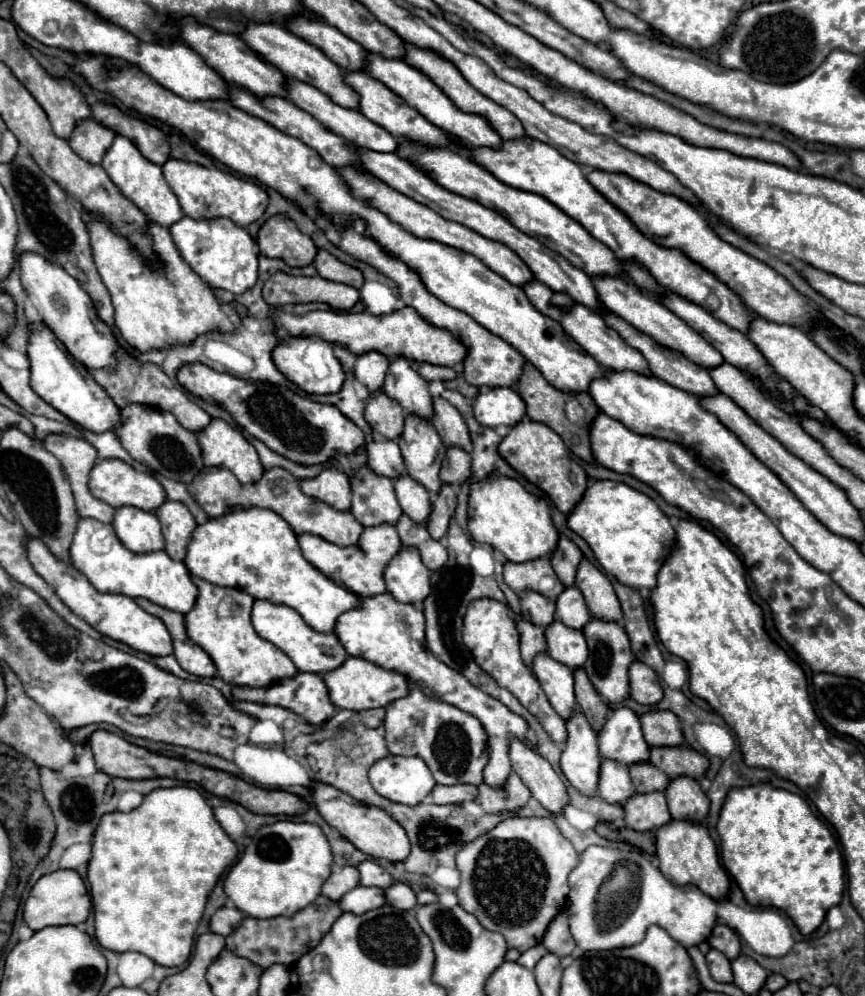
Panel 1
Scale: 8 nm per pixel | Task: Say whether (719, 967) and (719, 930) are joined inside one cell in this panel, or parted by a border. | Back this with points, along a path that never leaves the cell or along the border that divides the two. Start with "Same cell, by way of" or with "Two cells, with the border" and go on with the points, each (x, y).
Two cells, with the border (711, 948), (721, 951), (731, 962)

